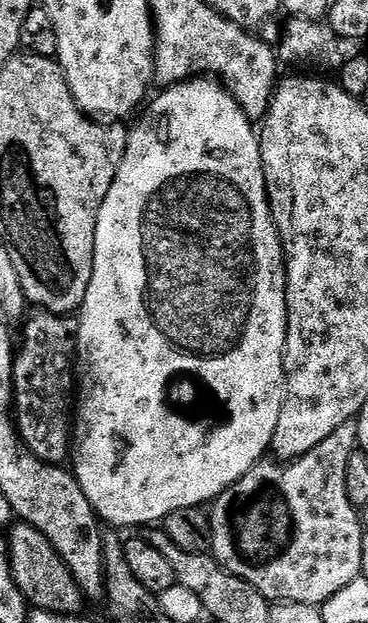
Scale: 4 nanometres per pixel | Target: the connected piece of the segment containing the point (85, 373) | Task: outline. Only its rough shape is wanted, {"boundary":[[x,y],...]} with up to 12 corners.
{"boundary":[[215,78],[129,130],[78,312],[112,529],[269,454],[288,268]]}

